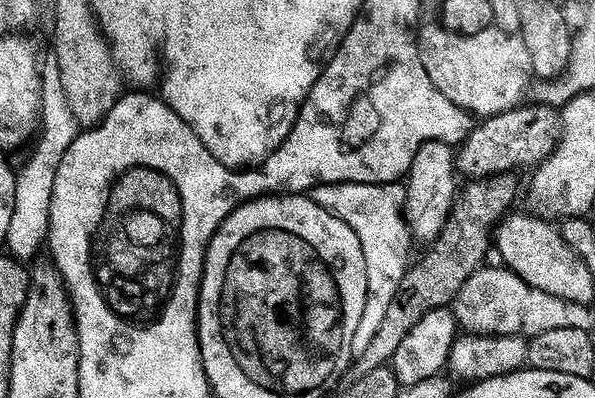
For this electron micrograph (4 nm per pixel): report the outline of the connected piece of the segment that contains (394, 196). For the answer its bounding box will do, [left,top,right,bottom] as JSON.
[310,182,410,356]

